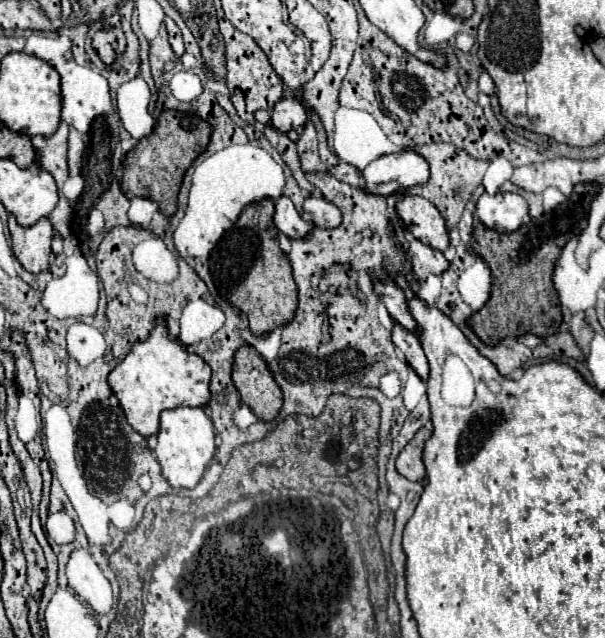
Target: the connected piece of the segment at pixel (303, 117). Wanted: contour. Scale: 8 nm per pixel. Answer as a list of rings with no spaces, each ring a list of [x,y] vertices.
[[[282,98],[272,108],[272,124],[280,132],[300,130],[308,120],[308,112],[298,98]]]

